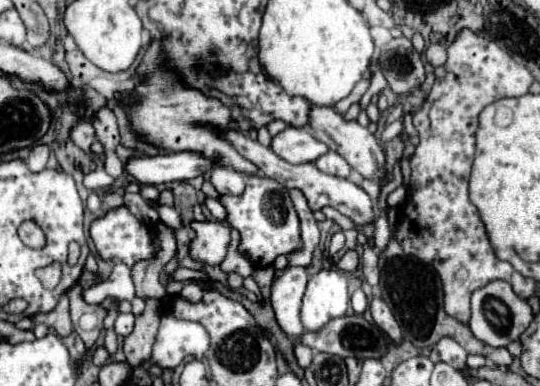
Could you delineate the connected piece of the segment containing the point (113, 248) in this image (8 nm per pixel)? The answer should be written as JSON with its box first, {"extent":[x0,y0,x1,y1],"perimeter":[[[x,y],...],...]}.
{"extent":[89,206,155,266],"perimeter":[[[127,206],[113,208],[113,210],[105,212],[103,216],[95,218],[89,226],[89,234],[91,234],[91,240],[97,248],[97,254],[103,260],[121,260],[123,264],[133,266],[139,260],[149,260],[155,252],[151,226],[143,220],[137,220],[137,216],[133,216]]]}

